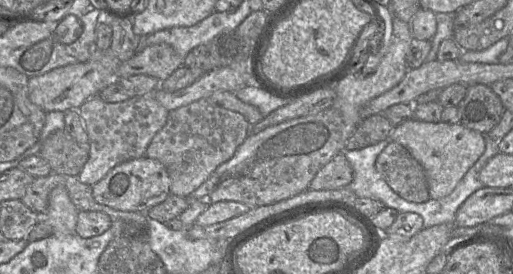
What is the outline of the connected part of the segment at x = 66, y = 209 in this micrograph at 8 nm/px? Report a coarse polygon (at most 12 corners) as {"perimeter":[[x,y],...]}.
{"perimeter":[[65,186],[39,214],[53,235],[76,234],[80,210]]}

